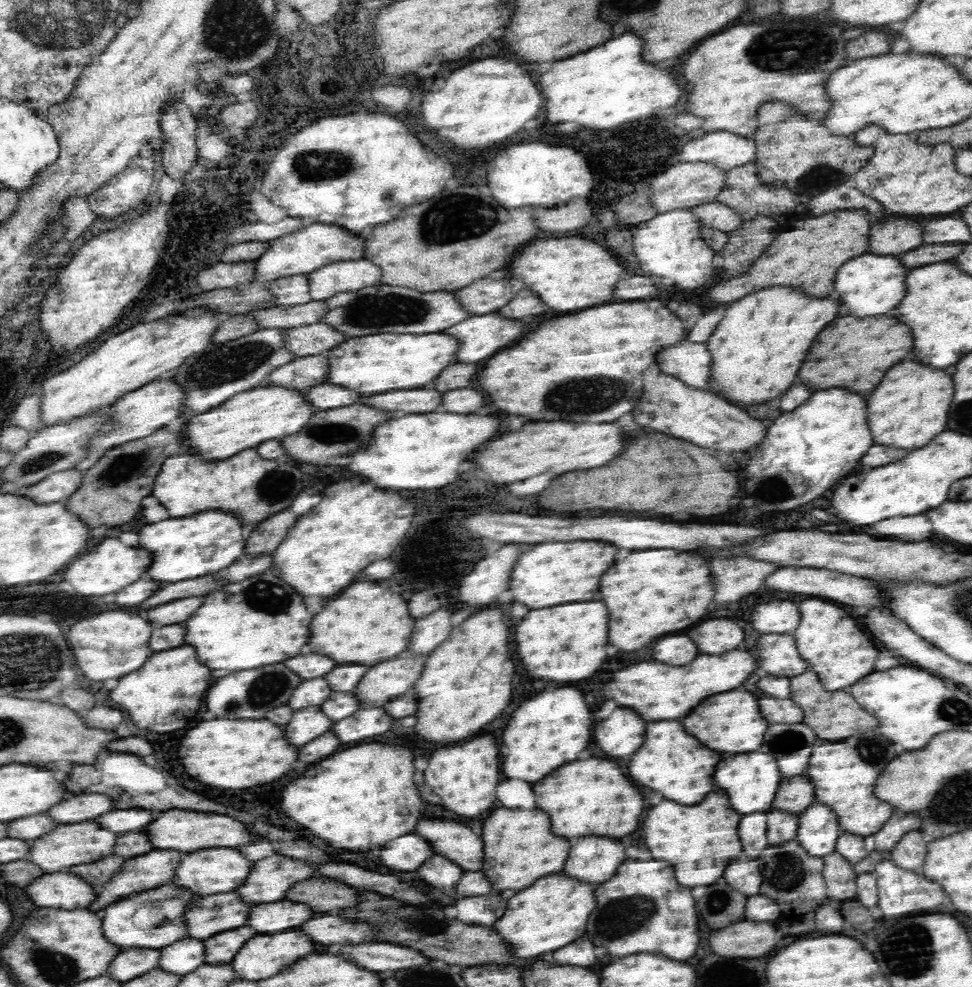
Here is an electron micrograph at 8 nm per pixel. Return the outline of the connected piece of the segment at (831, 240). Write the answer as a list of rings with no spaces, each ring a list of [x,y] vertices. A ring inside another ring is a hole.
[[[864,208],[860,210],[836,210],[818,218],[806,218],[804,228],[788,230],[776,236],[770,248],[754,261],[754,266],[728,282],[720,282],[710,290],[714,302],[732,304],[746,294],[752,294],[770,286],[794,286],[806,290],[808,296],[822,298],[834,290],[834,274],[842,264],[868,251],[871,217]]]

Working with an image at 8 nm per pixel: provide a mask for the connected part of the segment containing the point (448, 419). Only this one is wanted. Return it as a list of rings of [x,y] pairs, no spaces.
[[[408,414],[404,418],[388,420],[374,432],[372,444],[354,452],[348,470],[374,482],[378,488],[414,490],[414,488],[442,488],[460,476],[460,464],[470,460],[478,446],[490,442],[500,434],[502,420],[498,416],[478,414]]]

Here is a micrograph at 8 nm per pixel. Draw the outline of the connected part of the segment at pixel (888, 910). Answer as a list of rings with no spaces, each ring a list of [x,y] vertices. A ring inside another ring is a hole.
[[[892,859],[884,860],[875,865],[874,876],[878,885],[878,907],[886,918],[902,918],[906,914],[922,914],[942,904],[944,890],[930,882],[922,872],[907,871],[894,864]]]

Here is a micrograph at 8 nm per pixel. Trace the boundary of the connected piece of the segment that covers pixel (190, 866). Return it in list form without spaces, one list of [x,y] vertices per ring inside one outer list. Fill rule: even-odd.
[[[214,848],[214,850],[198,850],[192,854],[186,854],[178,866],[174,868],[174,876],[171,882],[180,889],[190,889],[200,897],[212,894],[227,893],[236,890],[246,882],[246,874],[250,874],[250,868],[254,861],[248,860],[242,852],[232,848]]]

